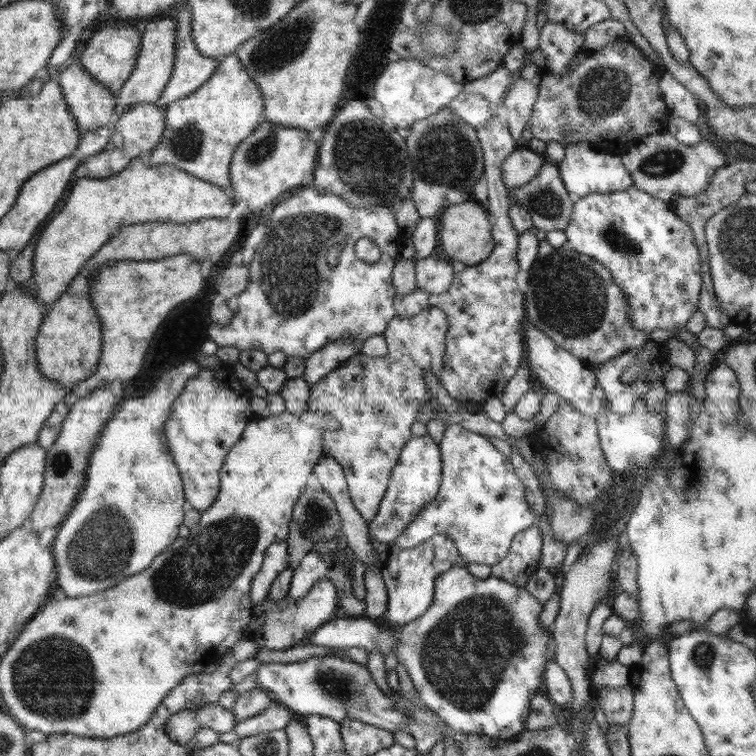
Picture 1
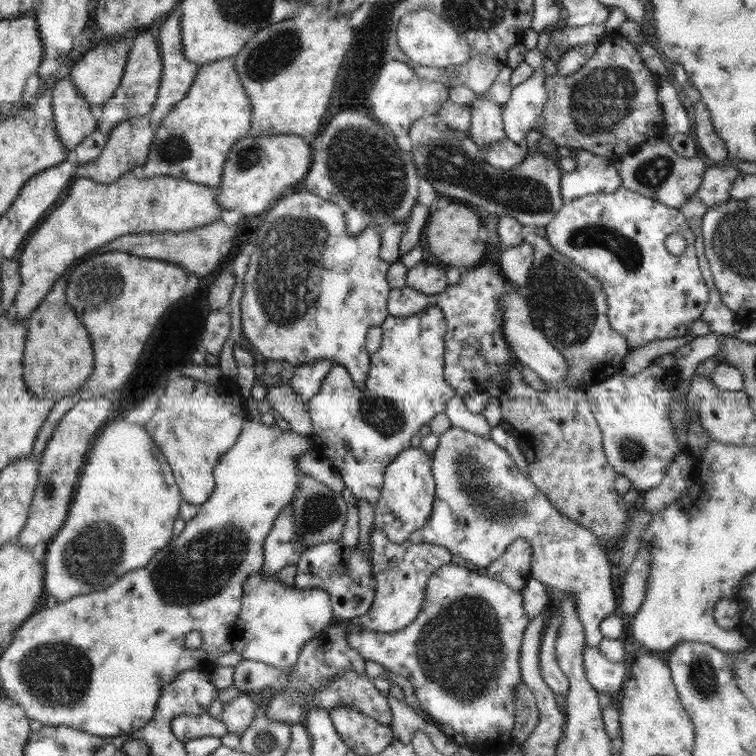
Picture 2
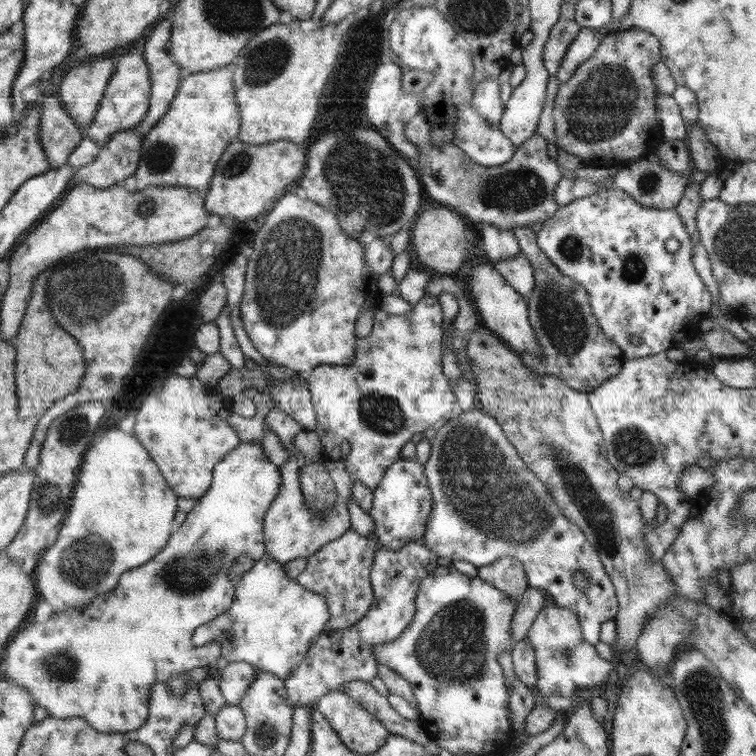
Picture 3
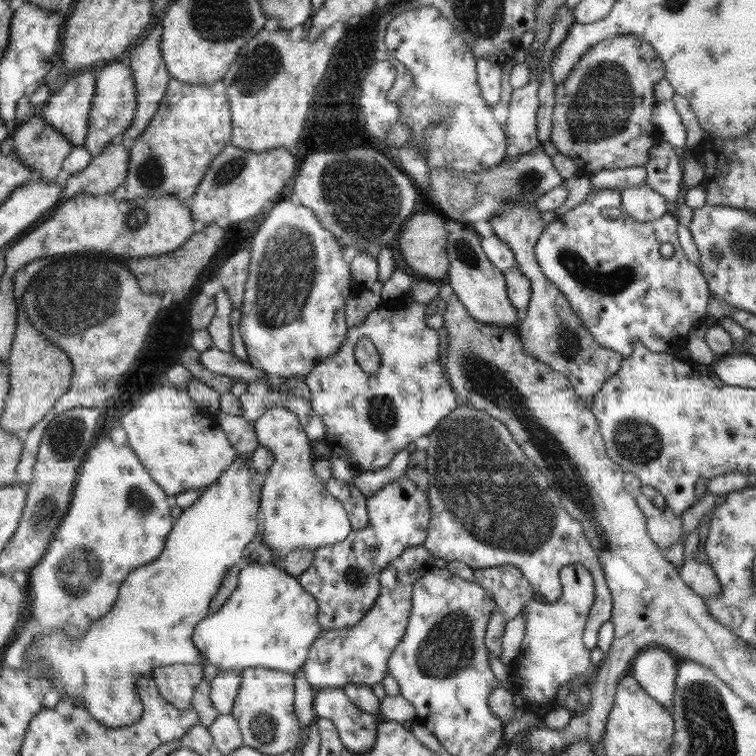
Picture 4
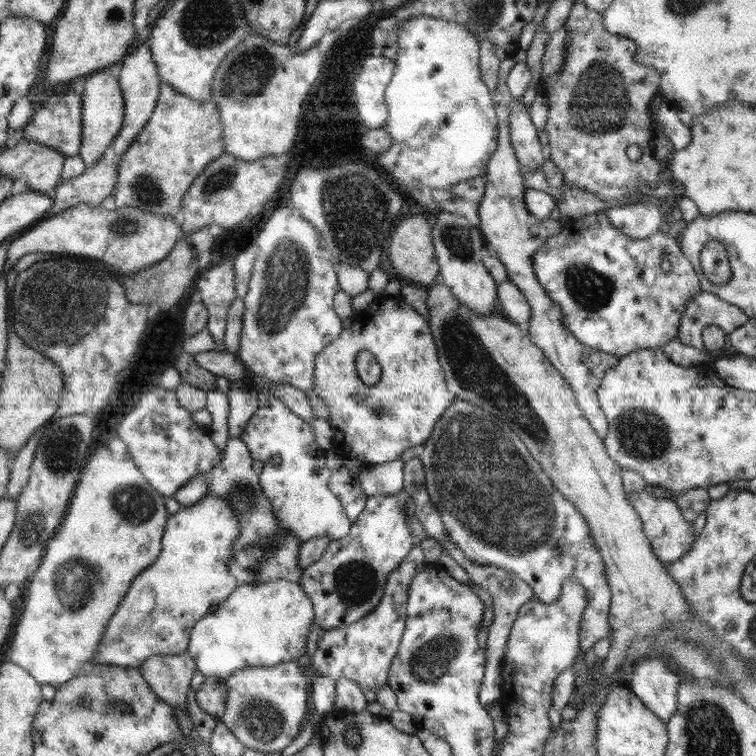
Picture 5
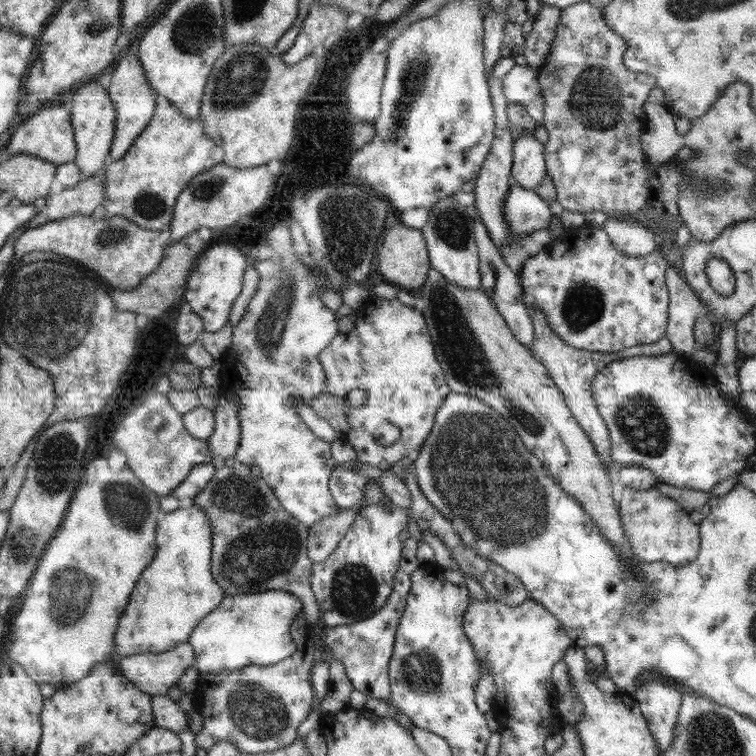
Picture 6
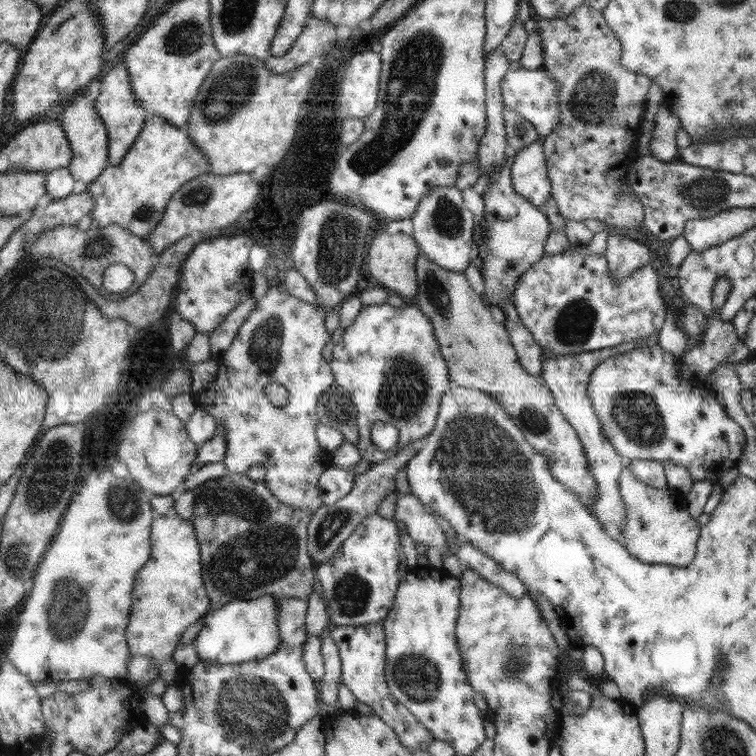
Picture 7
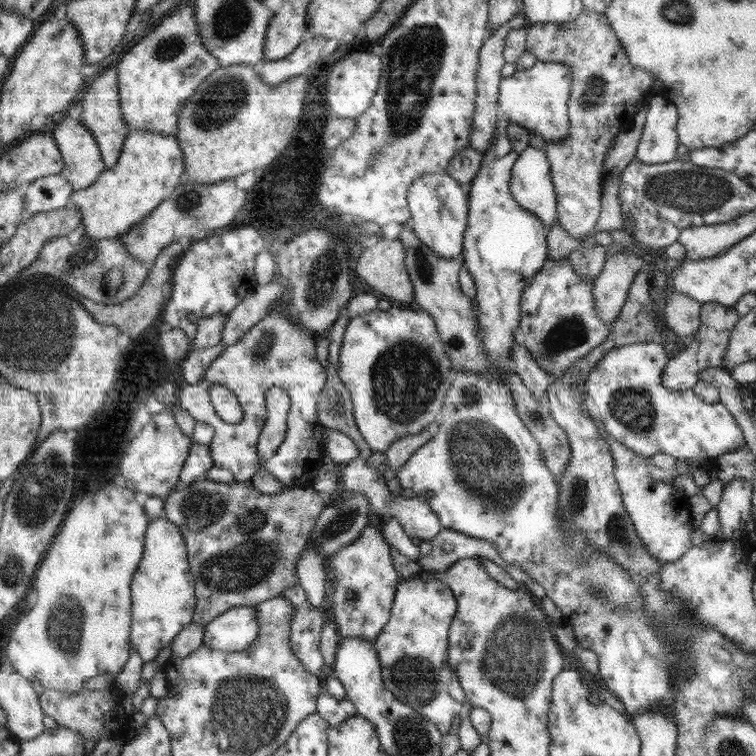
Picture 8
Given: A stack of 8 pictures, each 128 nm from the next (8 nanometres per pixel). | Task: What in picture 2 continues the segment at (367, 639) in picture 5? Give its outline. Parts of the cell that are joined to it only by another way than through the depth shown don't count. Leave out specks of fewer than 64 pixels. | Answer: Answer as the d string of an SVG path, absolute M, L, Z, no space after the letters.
M378 526L372 528L370 546L372 547L371 571L374 573L373 582L375 588L374 600L372 606L370 606L370 610L365 615L354 617L349 622L335 622L330 624L324 630L317 633L312 640L307 642L300 652L297 663L294 665L295 668L293 669L289 686L282 688L282 690L278 690L278 692L274 692L273 699L270 700L269 704L265 707L265 712L263 712L263 714L266 719L274 722L282 722L282 724L296 724L296 722L300 722L304 709L308 709L305 706L305 702L312 697L312 691L314 691L316 687L318 687L318 692L320 692L322 685L325 684L327 680L331 680L333 676L337 676L339 672L356 672L364 676L365 660L362 659L348 645L348 641L345 640L345 635L350 631L350 627L364 627L373 631L389 633L392 631L399 631L405 626L408 626L421 614L422 602L424 602L424 596L426 596L426 586L430 575L436 571L437 568L455 560L452 553L442 545L434 543L410 544L408 540L404 541L402 544L396 544L390 541Z

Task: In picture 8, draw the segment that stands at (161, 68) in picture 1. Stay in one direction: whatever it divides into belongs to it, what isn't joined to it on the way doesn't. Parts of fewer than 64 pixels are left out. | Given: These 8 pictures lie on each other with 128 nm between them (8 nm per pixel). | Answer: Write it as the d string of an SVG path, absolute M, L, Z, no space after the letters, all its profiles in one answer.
M65 113L53 128L52 135L64 160L65 166L60 174L74 191L90 187L107 169L94 133L80 117L72 118Z

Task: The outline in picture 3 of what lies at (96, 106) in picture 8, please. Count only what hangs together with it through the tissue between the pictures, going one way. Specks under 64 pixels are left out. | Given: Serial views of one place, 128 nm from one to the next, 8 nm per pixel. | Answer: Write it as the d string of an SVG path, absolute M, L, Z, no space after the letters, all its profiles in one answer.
M166 17L161 18L160 23L154 28L154 30L148 32L143 39L139 42L142 51L144 51L144 59L148 63L148 69L150 69L150 108L146 116L141 122L130 131L135 131L138 135L144 136L150 132L151 128L170 110L170 104L178 92L178 82L184 77L184 72L181 70L180 65L176 61L172 61L170 57L170 34L172 34L172 22L166 20Z

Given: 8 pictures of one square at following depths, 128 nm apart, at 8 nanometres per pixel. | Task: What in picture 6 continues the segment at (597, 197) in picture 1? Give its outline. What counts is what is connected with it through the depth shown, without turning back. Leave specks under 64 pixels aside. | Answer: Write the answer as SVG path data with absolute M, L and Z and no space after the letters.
M587 222L582 224L582 226L573 229L568 229L564 234L560 235L558 238L552 239L550 244L547 244L545 248L536 253L534 256L528 258L524 262L524 268L522 268L522 288L523 297L520 298L528 310L534 310L536 307L542 309L548 317L548 323L550 327L554 329L554 332L558 336L562 337L562 340L566 341L568 345L574 348L586 349L592 352L592 354L601 353L615 353L621 350L638 346L640 344L652 344L660 340L666 335L666 324L668 324L668 306L669 302L669 289L666 286L666 281L664 278L666 270L668 268L673 268L674 262L666 260L664 256L660 253L660 249L656 248L654 251L650 252L646 256L630 256L614 247L614 243L610 241L608 234L603 230L603 228L593 228Z

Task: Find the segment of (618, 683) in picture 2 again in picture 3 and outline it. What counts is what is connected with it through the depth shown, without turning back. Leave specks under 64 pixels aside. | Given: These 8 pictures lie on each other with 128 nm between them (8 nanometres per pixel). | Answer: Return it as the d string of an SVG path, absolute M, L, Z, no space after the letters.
M556 604L544 606L534 619L527 636L536 654L538 690L551 697L561 691L570 692L582 687L600 691L615 668L614 662L602 659L595 646L584 640L580 620L570 608Z

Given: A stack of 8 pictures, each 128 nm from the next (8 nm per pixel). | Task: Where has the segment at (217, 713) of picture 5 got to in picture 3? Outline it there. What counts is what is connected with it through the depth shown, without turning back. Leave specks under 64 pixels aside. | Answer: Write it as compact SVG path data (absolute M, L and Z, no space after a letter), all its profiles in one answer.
M229 662L221 671L220 691L224 695L226 706L236 706L242 701L244 692L257 678L259 669L246 662Z

